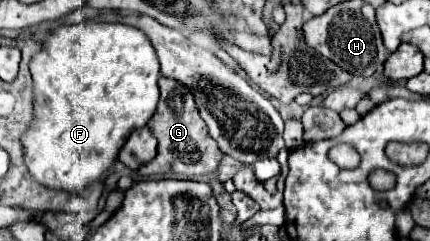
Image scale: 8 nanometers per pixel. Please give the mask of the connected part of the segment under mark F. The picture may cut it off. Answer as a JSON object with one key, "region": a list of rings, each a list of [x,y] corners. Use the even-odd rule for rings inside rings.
{"region":[[[82,21],[78,25],[58,25],[44,35],[42,51],[30,61],[34,81],[34,121],[22,135],[26,167],[34,179],[52,189],[84,191],[106,169],[112,167],[120,147],[134,129],[148,123],[158,103],[160,63],[156,49],[142,29],[126,23]]]}

